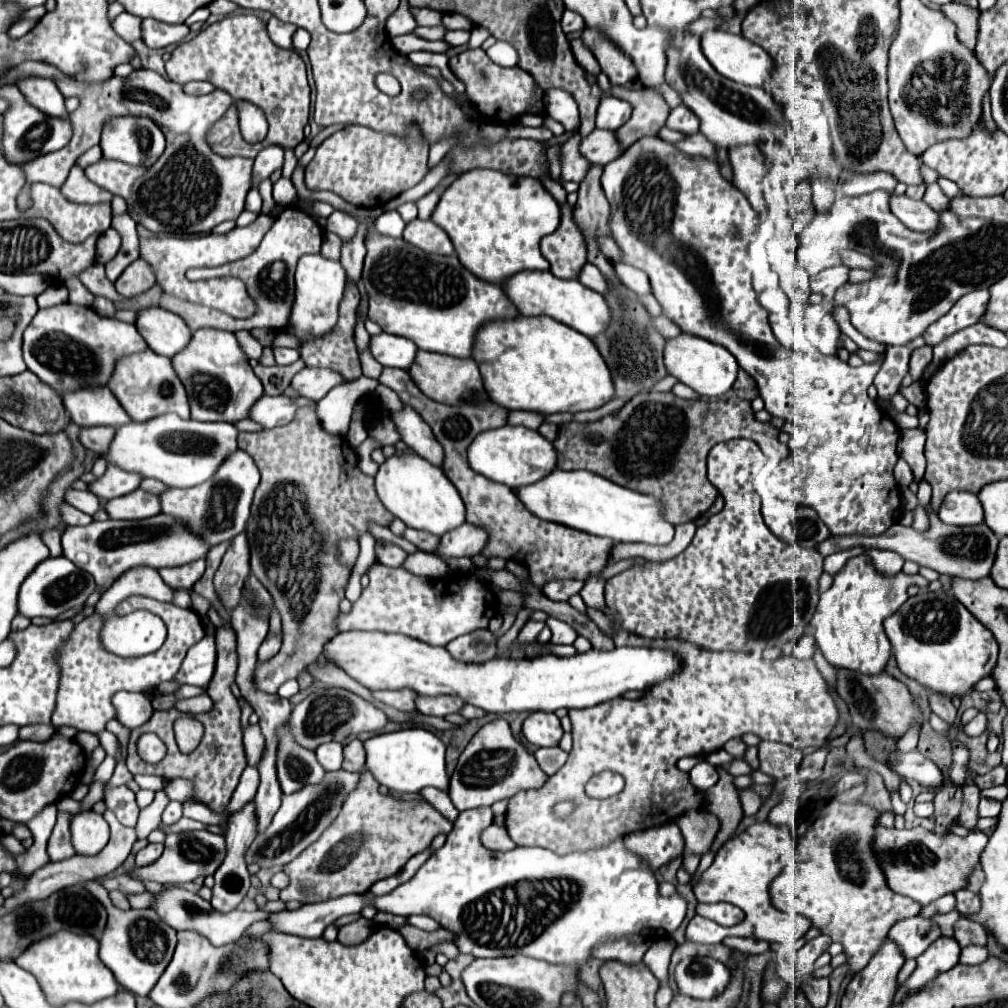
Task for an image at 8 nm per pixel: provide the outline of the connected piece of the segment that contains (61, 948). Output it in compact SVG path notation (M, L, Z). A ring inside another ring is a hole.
M62 930L52 938L44 938L44 942L30 946L24 954L20 954L20 958L16 958L16 964L36 976L48 1002L54 1006L64 1006L68 1002L94 1004L118 992L118 982L114 974L100 962L98 940L92 936L78 936L74 932Z

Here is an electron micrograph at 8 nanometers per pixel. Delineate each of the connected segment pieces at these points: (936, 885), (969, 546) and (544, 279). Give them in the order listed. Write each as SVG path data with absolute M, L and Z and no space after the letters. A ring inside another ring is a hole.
M876 824L874 852L890 890L902 896L910 896L922 906L948 892L966 888L968 878L982 854L982 850L954 850L954 834L938 838L934 832L928 832L924 828L898 830L886 828L882 824Z
M928 506L928 514L930 514L930 530L924 534L914 532L912 528L906 526L892 526L888 528L884 534L880 536L830 536L828 540L824 540L816 550L822 556L834 554L840 548L850 548L856 544L862 544L866 548L886 548L886 550L894 550L898 554L902 554L906 560L914 560L920 566L928 566L932 570L936 570L938 574L948 574L948 576L960 576L960 578L970 578L970 580L980 580L990 576L992 564L996 560L996 550L998 550L998 536L986 526L986 524L978 524L978 526L948 526L944 522L940 522L938 516L934 516L930 512Z
M528 270L524 274L516 274L508 286L504 286L508 298L520 306L522 316L550 316L582 334L588 338L598 338L600 334L606 332L612 320L612 312L608 302L604 300L602 294L582 286L578 280L560 280L552 276L550 272L538 272L538 270Z

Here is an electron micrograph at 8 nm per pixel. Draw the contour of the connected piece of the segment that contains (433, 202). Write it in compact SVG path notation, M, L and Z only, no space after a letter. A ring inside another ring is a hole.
M432 190L432 192L428 192L424 198L420 198L420 200L416 202L416 206L418 206L418 218L428 220L428 218L432 216L432 212L436 210L438 202L440 202L440 190Z

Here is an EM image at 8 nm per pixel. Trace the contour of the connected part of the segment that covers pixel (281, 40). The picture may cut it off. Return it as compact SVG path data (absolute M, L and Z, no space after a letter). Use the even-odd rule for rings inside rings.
M274 16L268 20L268 34L270 34L272 42L284 50L294 50L294 46L292 46L292 34L294 32L296 32L296 26L292 26L292 24L280 22Z

